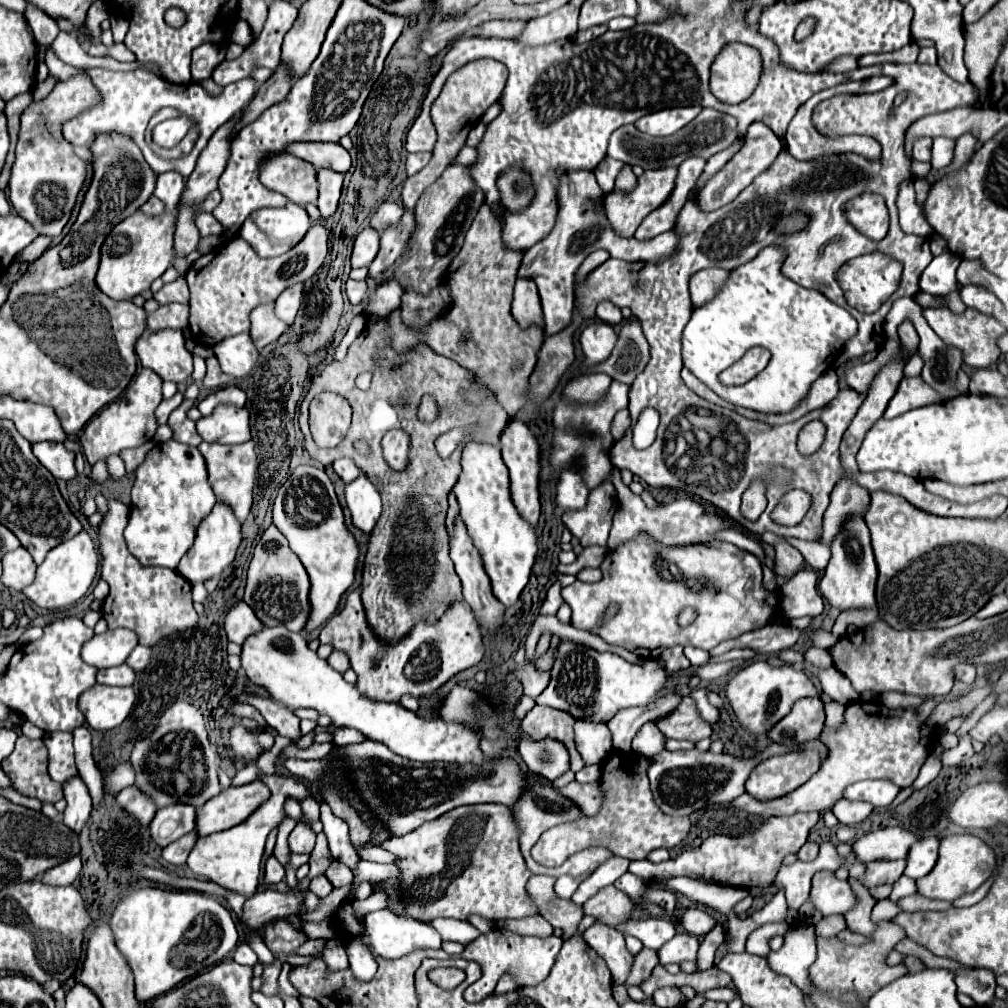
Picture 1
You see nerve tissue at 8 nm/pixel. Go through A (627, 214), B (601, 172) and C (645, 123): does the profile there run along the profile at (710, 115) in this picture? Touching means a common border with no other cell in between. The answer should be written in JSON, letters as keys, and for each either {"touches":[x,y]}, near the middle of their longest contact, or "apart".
{"A":{"touches":[661,167]},"B":{"touches":[616,158]},"C":{"touches":[665,136]}}

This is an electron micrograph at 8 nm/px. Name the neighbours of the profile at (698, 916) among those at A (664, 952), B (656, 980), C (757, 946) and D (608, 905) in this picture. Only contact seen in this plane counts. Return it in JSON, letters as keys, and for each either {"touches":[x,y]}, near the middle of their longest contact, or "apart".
{"A":{"touches":[690,933]},"B":"apart","C":"apart","D":"apart"}

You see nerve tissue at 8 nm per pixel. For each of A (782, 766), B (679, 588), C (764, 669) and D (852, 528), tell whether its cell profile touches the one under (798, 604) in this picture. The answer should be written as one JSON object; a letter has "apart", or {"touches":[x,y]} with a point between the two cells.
{"A":"apart","B":{"touches":[778,602]},"C":"apart","D":{"touches":[818,588]}}

